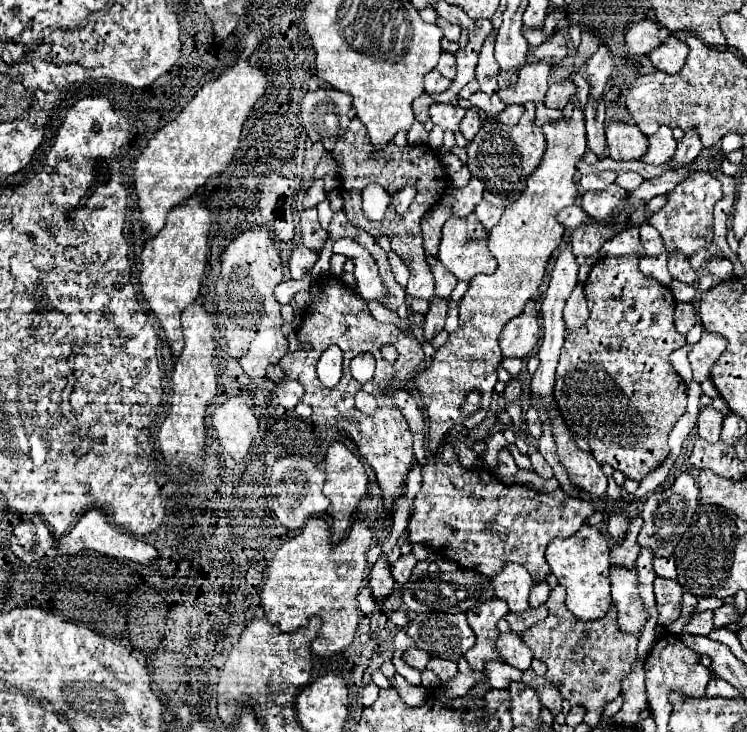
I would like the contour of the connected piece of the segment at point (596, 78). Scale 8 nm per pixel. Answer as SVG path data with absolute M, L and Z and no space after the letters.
M604 44L598 48L596 54L592 54L586 60L586 72L588 72L590 86L592 86L592 92L590 92L592 98L600 98L600 94L604 92L604 86L612 74L612 68L614 68L612 54Z

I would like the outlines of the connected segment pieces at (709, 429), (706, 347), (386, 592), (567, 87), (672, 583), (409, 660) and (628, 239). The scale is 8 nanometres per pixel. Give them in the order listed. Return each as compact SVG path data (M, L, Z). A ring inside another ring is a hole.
M704 408L698 416L698 436L706 442L718 442L720 430L722 430L724 414L720 414L716 408Z
M706 330L702 332L700 342L696 342L688 352L688 360L696 382L704 382L710 376L710 368L724 350L726 350L726 340L720 334L712 334Z
M378 558L378 562L370 570L370 580L368 580L368 590L376 602L388 598L392 594L394 578L390 574L390 564L384 558Z
M562 80L562 82L556 82L548 88L546 92L546 98L544 98L544 104L548 108L558 108L558 110L564 110L564 106L568 104L568 100L576 94L576 86L572 80Z
M656 576L654 580L654 594L658 606L658 624L668 626L680 618L682 610L682 590L676 580L666 580Z
M408 648L402 658L404 658L404 662L406 662L408 666L418 668L420 672L426 668L426 664L428 664L428 660L430 660L428 652L424 652L424 650L420 650L420 648Z
M630 228L624 230L620 234L616 234L616 238L608 240L602 248L600 248L602 256L622 256L622 254L638 254L644 256L640 238L638 238L638 228Z

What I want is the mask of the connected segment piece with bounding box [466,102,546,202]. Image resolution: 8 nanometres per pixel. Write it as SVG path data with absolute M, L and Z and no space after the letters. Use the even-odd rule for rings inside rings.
M524 104L524 116L516 126L500 126L500 122L486 122L474 140L468 144L468 168L472 176L480 178L488 192L506 198L508 202L516 200L524 192L524 182L532 170L540 164L540 158L546 150L546 138L542 130L534 124L534 104Z

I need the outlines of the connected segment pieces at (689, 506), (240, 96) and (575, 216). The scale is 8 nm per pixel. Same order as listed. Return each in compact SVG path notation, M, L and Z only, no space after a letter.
M682 472L668 490L654 492L652 496L646 498L644 510L642 510L644 526L640 530L638 544L650 548L654 556L670 556L676 544L680 542L680 538L684 536L686 528L690 526L696 508L698 508L698 486L688 472Z
M240 58L234 68L208 82L172 122L148 140L134 166L134 186L142 228L150 236L156 236L164 228L168 210L182 206L210 176L220 176L228 168L236 156L244 122L264 92L264 70Z
M568 206L568 208L564 208L558 214L558 218L560 218L560 224L564 224L568 230L574 230L576 226L582 226L582 224L590 222L588 214L584 214L584 210L580 206Z

